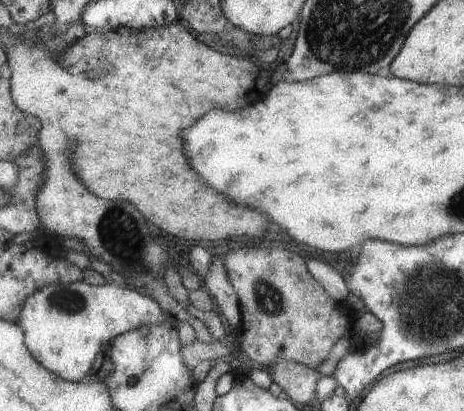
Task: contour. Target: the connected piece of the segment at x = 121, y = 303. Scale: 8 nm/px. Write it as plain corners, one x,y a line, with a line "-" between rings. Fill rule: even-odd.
113,277
103,285
93,285
85,281
72,283
65,281
49,283
41,287
27,299
20,316
20,325
25,329
26,343
35,358
49,370
69,381
77,382
77,380
85,380
89,374
92,374
93,365
101,350
120,334
141,325
159,324
164,316
165,313
157,301
140,294
137,289
128,287
123,281

